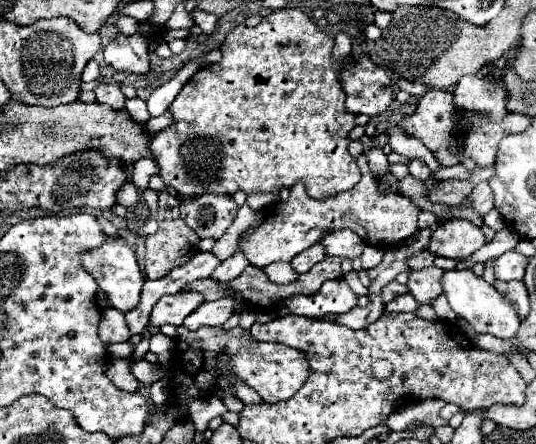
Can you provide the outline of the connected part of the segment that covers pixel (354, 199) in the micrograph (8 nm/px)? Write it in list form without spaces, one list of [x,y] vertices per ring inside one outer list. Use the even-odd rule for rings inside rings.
[[[365,153],[357,157],[357,165],[361,169],[359,185],[355,185],[347,193],[337,193],[327,201],[315,201],[313,197],[309,197],[303,183],[293,185],[289,199],[285,203],[279,203],[279,211],[269,213],[267,219],[261,223],[261,227],[245,243],[245,253],[249,263],[257,267],[265,267],[275,261],[291,261],[297,253],[317,243],[325,233],[343,227],[359,233],[359,237],[365,243],[371,243],[373,247],[381,247],[381,249],[413,237],[419,231],[417,213],[421,209],[401,193],[389,193],[389,195],[379,193],[377,191],[379,181],[371,173]]]

